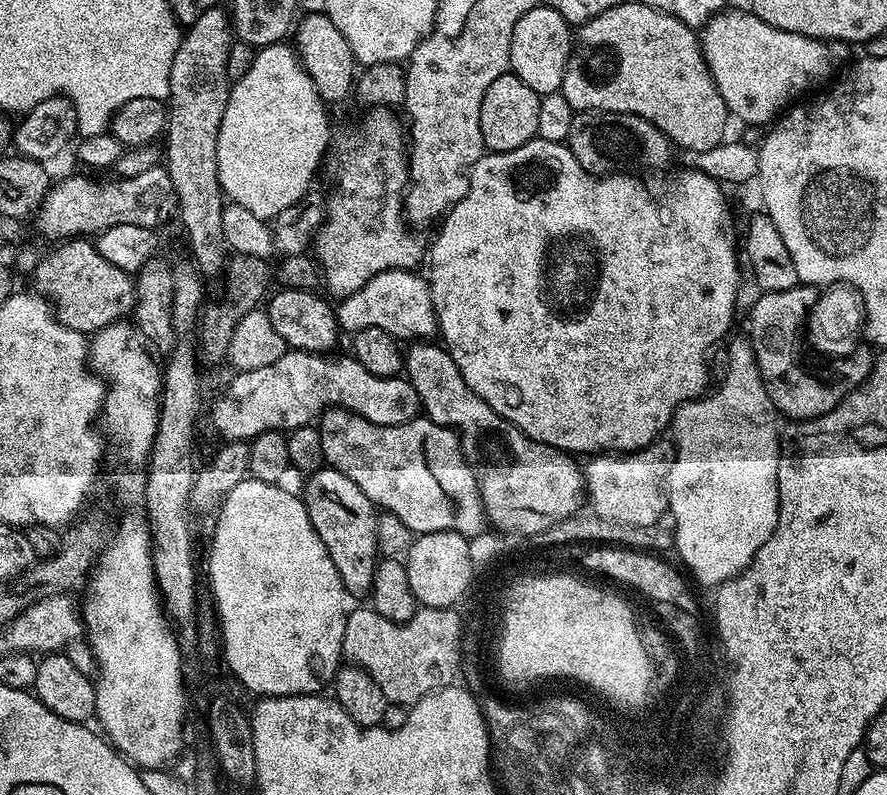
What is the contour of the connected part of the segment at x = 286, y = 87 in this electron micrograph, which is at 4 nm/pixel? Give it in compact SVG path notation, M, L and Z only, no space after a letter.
M287 43L267 44L252 57L250 70L229 87L226 114L218 130L218 182L231 203L246 206L250 214L266 222L282 214L286 206L294 206L309 195L308 187L320 168L324 151L329 151L328 112L310 74L300 64L295 47Z

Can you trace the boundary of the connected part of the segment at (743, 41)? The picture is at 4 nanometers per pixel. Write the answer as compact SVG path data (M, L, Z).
M726 8L707 21L700 32L701 52L708 70L726 102L729 113L738 116L745 125L768 126L791 105L811 84L820 84L836 68L837 45L823 40L811 40L809 36L794 34L790 30L778 30L754 15L750 10Z

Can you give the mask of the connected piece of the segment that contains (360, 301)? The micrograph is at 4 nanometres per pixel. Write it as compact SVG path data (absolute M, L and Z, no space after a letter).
M388 268L370 278L362 290L343 297L335 305L336 323L348 334L381 328L401 342L424 342L437 335L436 311L432 305L432 290L423 275L406 268Z

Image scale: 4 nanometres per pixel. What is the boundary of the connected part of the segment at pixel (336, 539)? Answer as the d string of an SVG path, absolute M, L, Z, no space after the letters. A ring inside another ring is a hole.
M321 466L307 477L302 491L302 499L306 506L306 514L310 514L310 522L314 530L318 530L318 538L322 538L322 546L326 546L326 554L330 554L330 562L334 562L334 570L338 570L338 578L342 578L342 586L349 597L367 597L372 590L374 570L378 563L376 547L376 505L338 470Z

